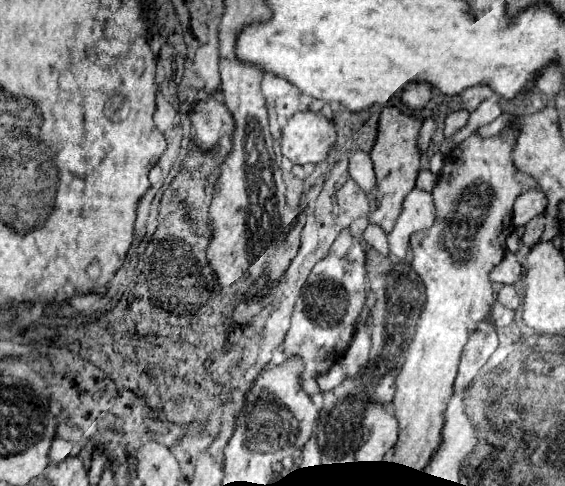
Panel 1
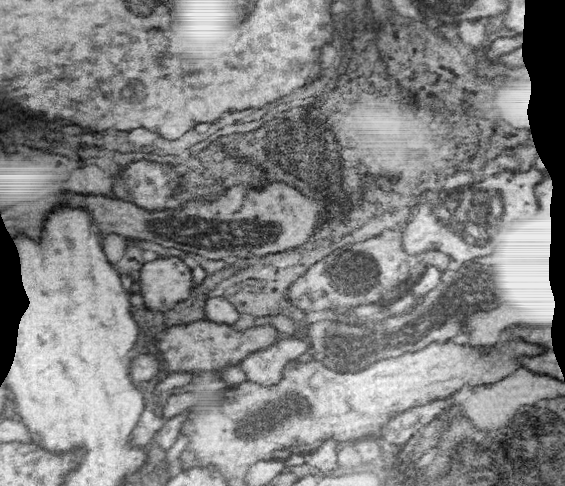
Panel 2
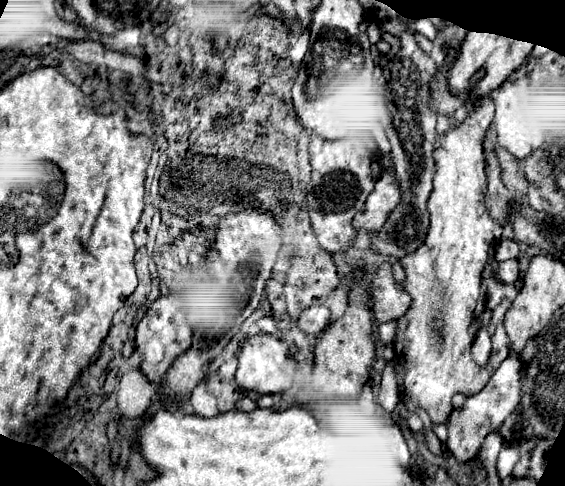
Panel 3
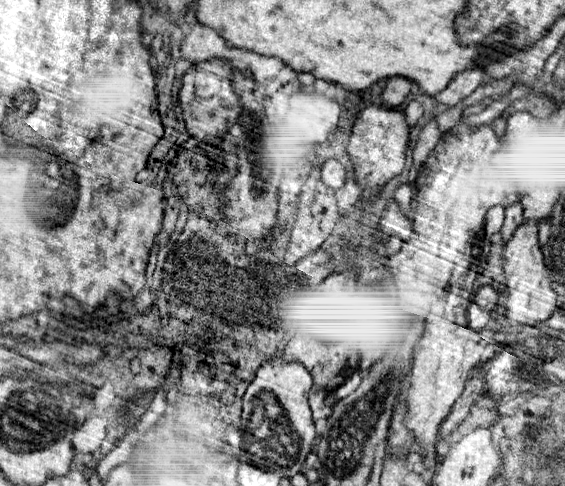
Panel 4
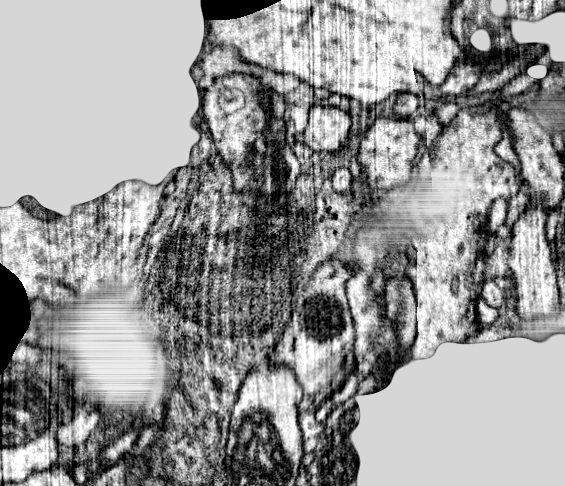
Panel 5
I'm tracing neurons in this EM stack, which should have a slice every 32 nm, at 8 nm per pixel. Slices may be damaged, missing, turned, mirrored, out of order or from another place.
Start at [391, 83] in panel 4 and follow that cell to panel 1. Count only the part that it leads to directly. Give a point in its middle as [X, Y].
[416, 95]

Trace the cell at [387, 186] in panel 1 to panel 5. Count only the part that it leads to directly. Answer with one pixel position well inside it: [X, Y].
[389, 145]

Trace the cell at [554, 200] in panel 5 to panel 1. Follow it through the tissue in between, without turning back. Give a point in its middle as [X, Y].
[540, 152]

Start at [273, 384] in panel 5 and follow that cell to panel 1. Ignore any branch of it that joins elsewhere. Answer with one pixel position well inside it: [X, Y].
[277, 421]

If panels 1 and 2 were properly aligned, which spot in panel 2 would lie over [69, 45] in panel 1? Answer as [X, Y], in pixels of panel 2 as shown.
[69, 44]

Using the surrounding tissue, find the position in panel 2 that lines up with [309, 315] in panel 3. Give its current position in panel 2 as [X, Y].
[222, 304]

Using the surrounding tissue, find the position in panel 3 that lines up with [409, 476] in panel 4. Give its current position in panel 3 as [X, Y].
[473, 93]

